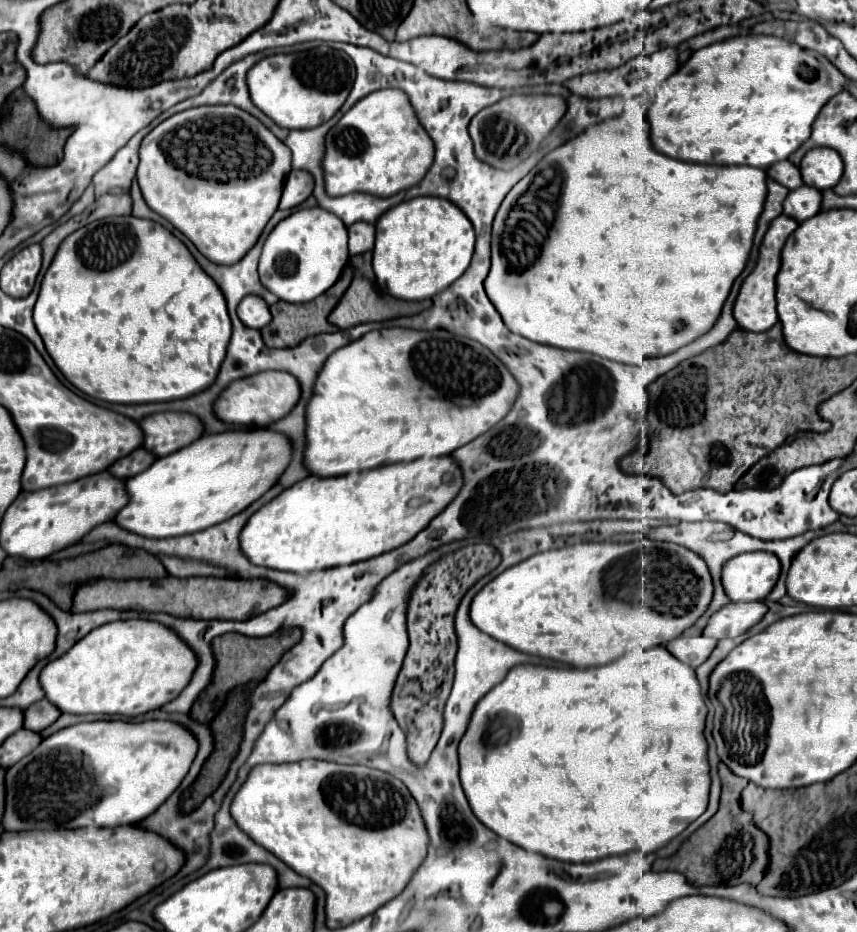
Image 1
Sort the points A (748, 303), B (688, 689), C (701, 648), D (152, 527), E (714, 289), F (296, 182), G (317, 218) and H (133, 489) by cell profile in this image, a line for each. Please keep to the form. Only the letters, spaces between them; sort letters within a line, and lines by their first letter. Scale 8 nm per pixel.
A
B
C
D H
E
F
G

